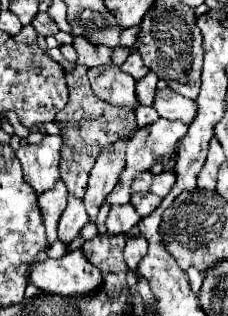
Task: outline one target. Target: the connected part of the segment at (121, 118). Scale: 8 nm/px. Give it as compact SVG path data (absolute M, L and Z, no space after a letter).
M74 63L72 69L64 71L64 75L70 91L70 101L62 111L58 111L54 119L54 123L62 129L64 139L60 175L72 195L80 195L80 199L83 199L90 169L94 167L100 149L104 149L108 143L116 143L116 139L128 137L138 125L134 119L134 111L128 111L126 107L112 107L110 103L104 103L104 99L98 99L88 83L88 67L80 67L80 63Z

